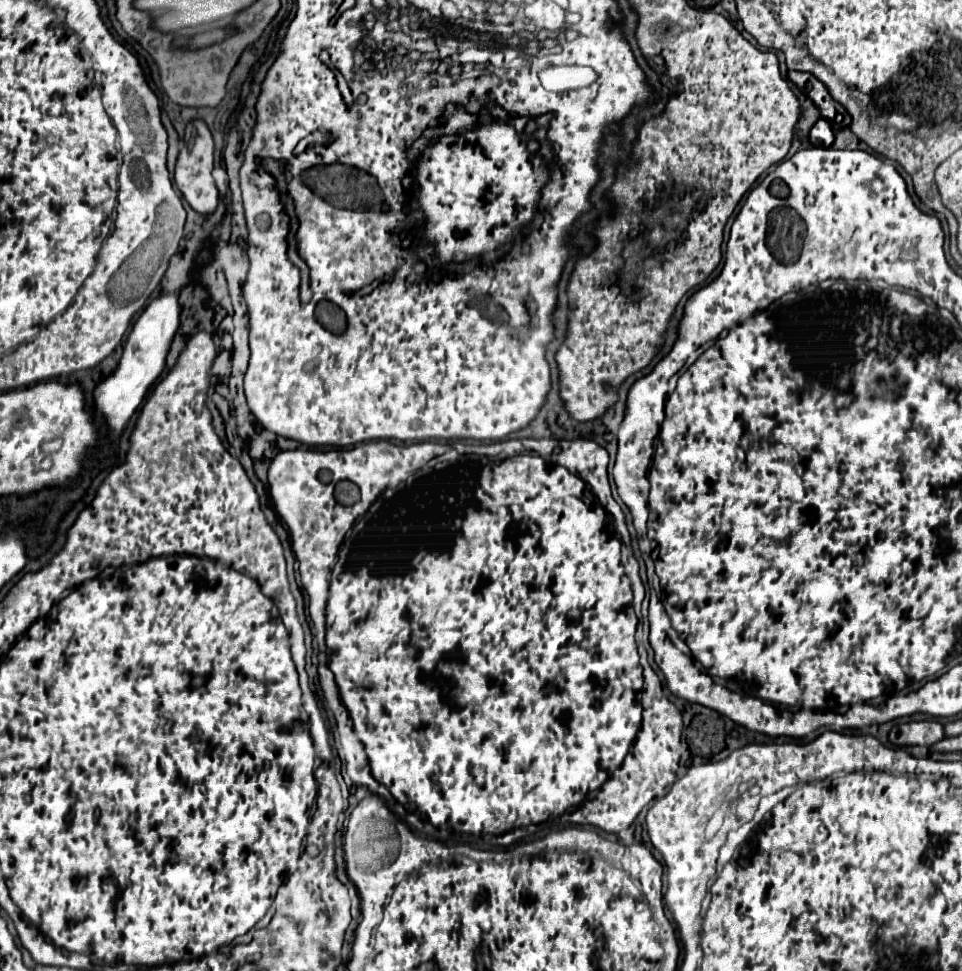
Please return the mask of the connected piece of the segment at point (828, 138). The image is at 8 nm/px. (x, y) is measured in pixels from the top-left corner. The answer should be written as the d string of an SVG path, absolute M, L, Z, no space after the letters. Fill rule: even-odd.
M820 118L812 126L812 130L810 130L810 142L812 142L812 146L820 146L820 148L830 148L832 146L834 132L832 132L830 124L824 118Z

